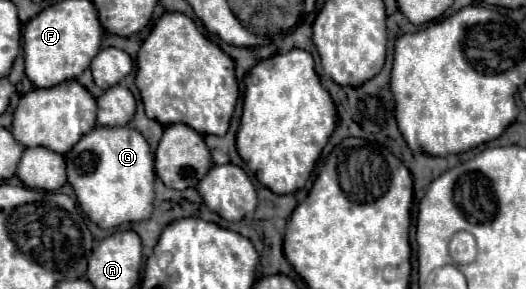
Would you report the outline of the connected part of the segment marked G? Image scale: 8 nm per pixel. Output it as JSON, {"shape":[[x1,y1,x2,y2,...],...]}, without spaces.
{"shape":[[95,126,65,154,67,180,73,186,81,210,101,228,137,222,151,216,155,166,145,136,131,126]]}

